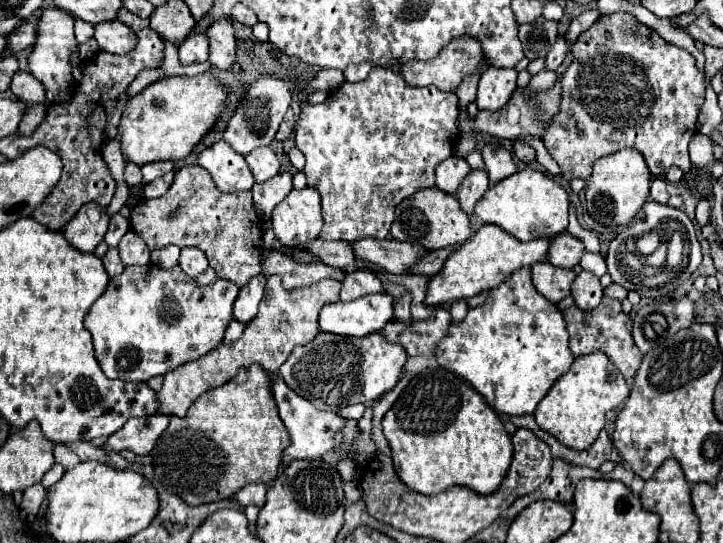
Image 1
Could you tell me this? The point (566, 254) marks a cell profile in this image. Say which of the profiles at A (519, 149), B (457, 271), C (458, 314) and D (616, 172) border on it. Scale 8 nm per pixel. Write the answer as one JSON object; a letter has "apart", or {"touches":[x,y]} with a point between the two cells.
{"A":"apart","B":{"touches":[548,248]},"C":"apart","D":"apart"}

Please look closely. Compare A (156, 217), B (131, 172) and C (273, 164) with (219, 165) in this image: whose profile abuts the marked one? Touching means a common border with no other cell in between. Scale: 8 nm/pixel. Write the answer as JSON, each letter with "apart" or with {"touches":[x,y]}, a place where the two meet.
{"A":{"touches":[214,182]},"B":"apart","C":{"touches":[249,168]}}

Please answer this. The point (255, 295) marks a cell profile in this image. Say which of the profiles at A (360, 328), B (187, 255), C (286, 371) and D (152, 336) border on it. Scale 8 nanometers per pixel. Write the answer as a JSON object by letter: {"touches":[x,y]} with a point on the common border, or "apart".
{"A":"apart","B":"apart","C":"apart","D":{"touches":[234,302]}}

